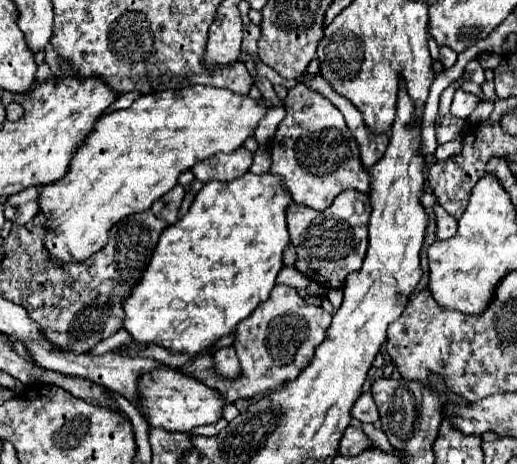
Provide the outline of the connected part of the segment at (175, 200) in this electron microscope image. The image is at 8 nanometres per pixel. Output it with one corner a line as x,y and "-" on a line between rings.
175,185
167,195
163,195
161,199
157,199
151,207
151,211
167,221
167,223
175,223
177,221
177,215
179,215
179,207
181,207
181,201
183,201
183,195
185,195
185,189
181,185

